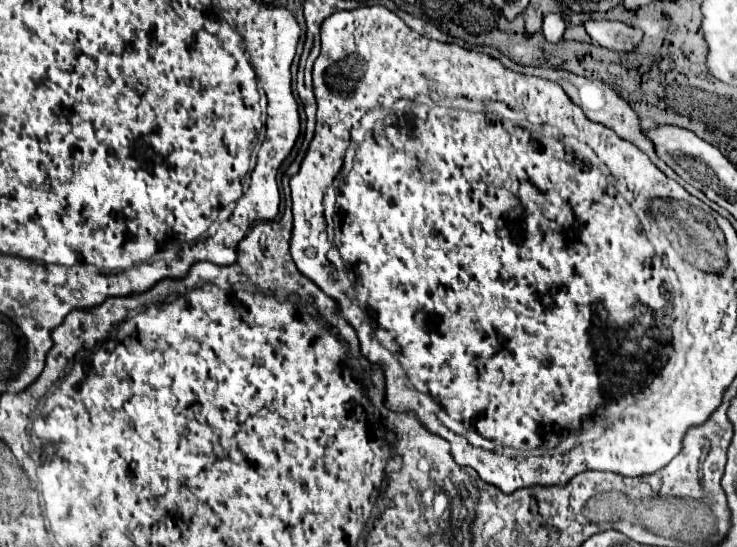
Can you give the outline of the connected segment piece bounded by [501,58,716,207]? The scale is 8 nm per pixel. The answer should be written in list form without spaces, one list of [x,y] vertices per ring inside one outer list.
[[[501,58],[501,62],[507,66],[507,68],[511,68],[511,70],[519,70],[519,72],[523,72],[523,74],[533,74],[533,76],[541,76],[541,78],[549,78],[551,76],[551,80],[555,80],[565,92],[567,92],[567,96],[571,96],[571,100],[575,102],[575,104],[579,104],[581,106],[581,110],[585,112],[585,116],[589,118],[589,120],[593,120],[593,122],[599,122],[599,124],[605,124],[607,128],[611,128],[611,130],[615,130],[615,134],[617,136],[621,136],[621,138],[625,138],[625,140],[629,140],[629,142],[633,142],[639,150],[643,150],[649,158],[651,158],[651,162],[661,170],[661,172],[665,172],[669,178],[673,178],[673,180],[677,181],[681,184],[690,194],[699,198],[703,202],[705,202],[710,207],[713,204],[716,204],[710,201],[703,192],[697,190],[694,186],[687,184],[680,176],[677,176],[657,154],[655,154],[655,144],[645,136],[645,132],[643,132],[643,128],[641,128],[641,122],[639,122],[639,118],[637,118],[637,114],[635,114],[635,110],[609,86],[609,84],[605,84],[605,82],[601,82],[601,80],[591,80],[591,78],[583,78],[583,76],[577,76],[577,74],[571,74],[571,72],[567,72],[567,70],[557,70],[557,68],[539,68],[539,66],[521,66],[521,64],[517,64],[517,62],[513,62],[511,58]]]

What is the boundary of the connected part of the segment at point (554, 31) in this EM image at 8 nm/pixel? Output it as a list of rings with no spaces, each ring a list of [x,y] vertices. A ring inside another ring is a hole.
[[[559,12],[547,14],[543,18],[543,34],[549,42],[559,42],[559,38],[563,38],[563,32],[565,32],[565,20]]]

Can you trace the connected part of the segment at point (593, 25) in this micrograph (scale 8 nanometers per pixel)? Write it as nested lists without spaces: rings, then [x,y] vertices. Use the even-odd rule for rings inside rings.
[[[587,20],[583,26],[593,42],[609,50],[631,52],[631,48],[635,48],[635,44],[643,36],[641,30],[631,28],[617,20]]]

